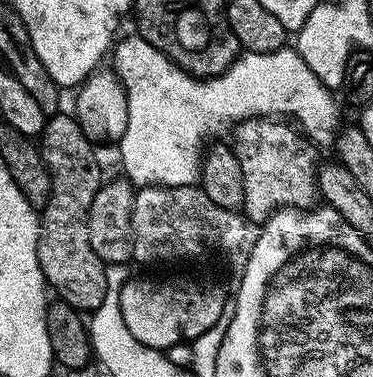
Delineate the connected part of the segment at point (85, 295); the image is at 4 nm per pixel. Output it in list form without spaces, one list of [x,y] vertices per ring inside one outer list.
[[[70,113],[52,114],[46,119],[41,133],[43,163],[51,173],[51,195],[42,207],[39,219],[37,260],[43,280],[62,301],[80,312],[94,312],[101,308],[107,291],[107,266],[93,252],[89,244],[87,213],[105,177],[95,159],[96,147],[87,138],[79,123]]]

